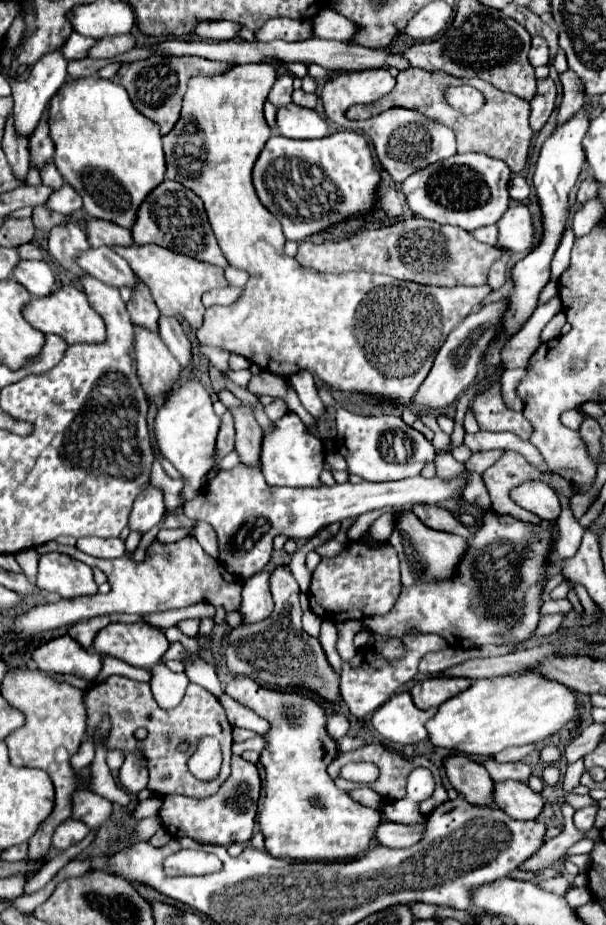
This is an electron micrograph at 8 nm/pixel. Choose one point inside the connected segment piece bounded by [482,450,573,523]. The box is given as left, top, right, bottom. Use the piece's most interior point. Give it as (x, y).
(511, 470)

